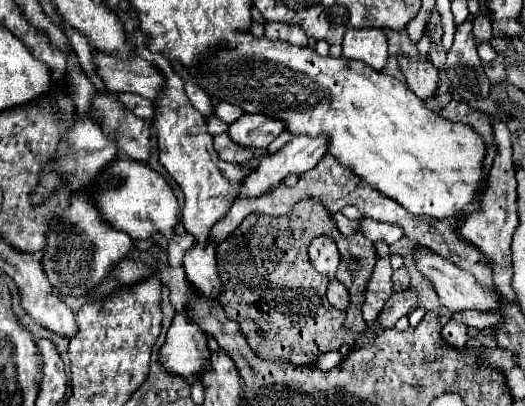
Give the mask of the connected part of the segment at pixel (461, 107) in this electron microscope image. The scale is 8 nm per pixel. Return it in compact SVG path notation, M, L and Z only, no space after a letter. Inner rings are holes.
M452 100L448 106L444 106L440 110L440 116L444 116L446 120L452 120L452 122L462 122L462 124L474 126L474 130L486 140L486 158L484 158L484 166L482 166L482 174L486 176L490 172L492 158L494 158L494 152L496 152L494 142L492 142L490 126L484 124L488 116L484 112L478 112L478 110L470 108L466 102L458 102L458 100Z

